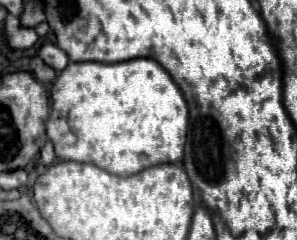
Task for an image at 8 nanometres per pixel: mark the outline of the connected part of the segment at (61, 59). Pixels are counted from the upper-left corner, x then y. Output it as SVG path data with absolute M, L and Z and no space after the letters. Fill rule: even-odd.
M44 42L42 44L42 48L40 48L40 52L38 52L38 56L50 66L50 68L54 68L56 72L62 72L66 66L68 66L68 56L56 46L56 44L52 44L52 42Z

